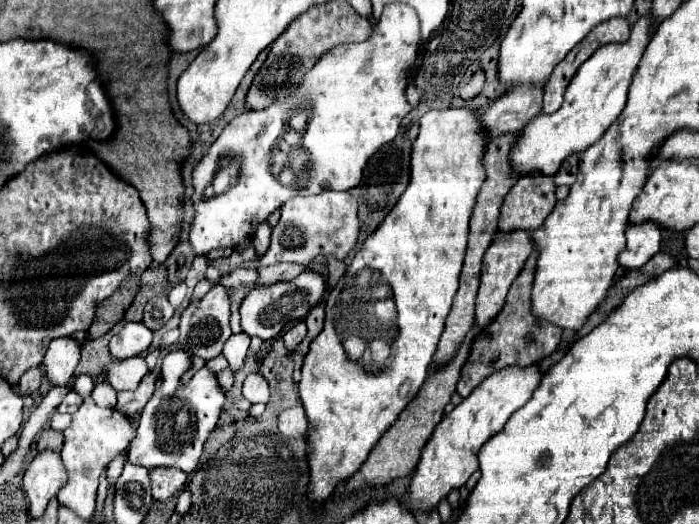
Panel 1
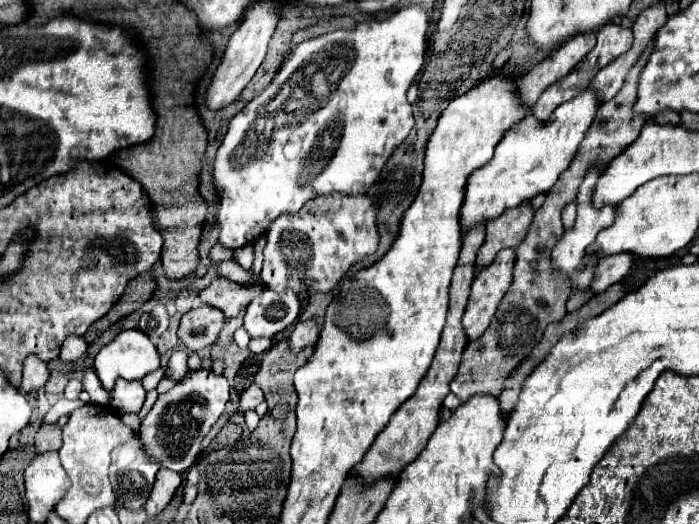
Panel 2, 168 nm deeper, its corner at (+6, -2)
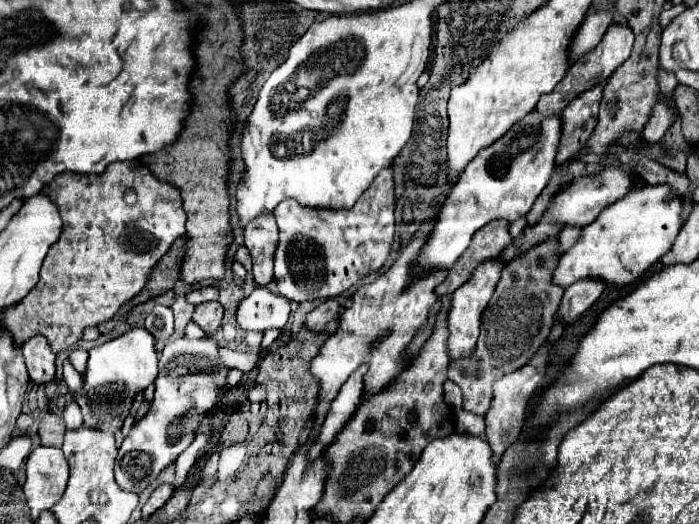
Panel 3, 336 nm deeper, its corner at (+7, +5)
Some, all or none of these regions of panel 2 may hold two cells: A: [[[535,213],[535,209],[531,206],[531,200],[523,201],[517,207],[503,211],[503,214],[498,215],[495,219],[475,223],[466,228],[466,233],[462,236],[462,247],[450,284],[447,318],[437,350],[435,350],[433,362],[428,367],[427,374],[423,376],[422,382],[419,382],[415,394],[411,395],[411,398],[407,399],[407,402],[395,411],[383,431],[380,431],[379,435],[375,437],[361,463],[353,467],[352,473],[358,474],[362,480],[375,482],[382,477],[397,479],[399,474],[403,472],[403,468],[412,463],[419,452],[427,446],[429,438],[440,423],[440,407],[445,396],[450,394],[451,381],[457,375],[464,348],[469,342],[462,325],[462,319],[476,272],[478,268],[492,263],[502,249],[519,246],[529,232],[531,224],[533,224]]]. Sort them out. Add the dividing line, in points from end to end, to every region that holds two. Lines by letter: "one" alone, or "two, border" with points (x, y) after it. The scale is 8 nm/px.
A: two, border (486, 222), (484, 240), (476, 252), (475, 266), (477, 268)

